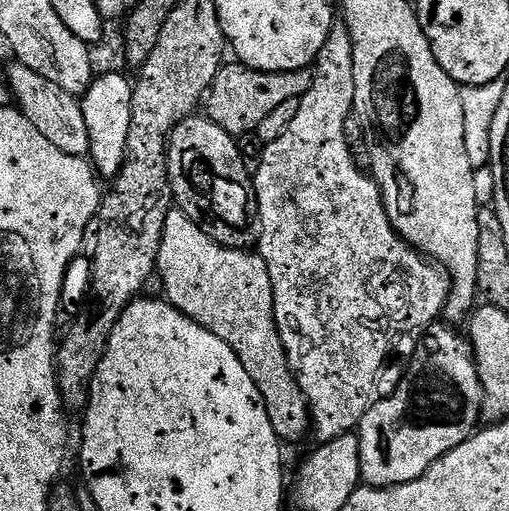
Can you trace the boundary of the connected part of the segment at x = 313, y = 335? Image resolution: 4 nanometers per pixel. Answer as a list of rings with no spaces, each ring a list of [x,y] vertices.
[[[337,23],[332,27],[329,39],[325,41],[325,47],[321,47],[319,58],[314,63],[313,72],[315,75],[313,87],[309,87],[307,94],[299,98],[299,110],[297,116],[293,118],[293,123],[285,127],[285,131],[276,141],[263,146],[263,157],[257,162],[257,168],[253,173],[253,201],[257,206],[257,252],[265,259],[265,267],[273,283],[277,331],[281,335],[281,343],[285,347],[289,367],[295,372],[297,383],[310,408],[313,437],[315,433],[316,442],[326,443],[358,430],[361,419],[377,400],[375,376],[382,371],[383,364],[387,361],[387,352],[390,351],[395,337],[401,336],[402,333],[411,333],[414,329],[426,330],[444,316],[447,297],[451,294],[451,279],[434,261],[425,259],[423,254],[418,253],[413,246],[408,245],[399,236],[398,231],[391,226],[391,220],[385,211],[383,193],[379,189],[379,184],[375,182],[374,177],[365,175],[364,170],[351,158],[345,139],[345,119],[353,116],[355,84],[353,83],[353,39],[346,24]]]

